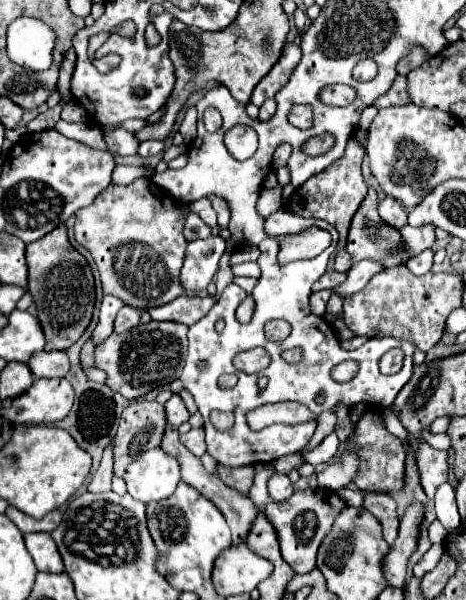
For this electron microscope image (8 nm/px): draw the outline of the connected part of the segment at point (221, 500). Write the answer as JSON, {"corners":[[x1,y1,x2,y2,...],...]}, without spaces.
{"corners":[[165,428,161,448,163,448,167,454,171,454,171,456,175,456,175,458,179,460,179,464,181,464,181,480,187,482,189,486,193,486,195,490,199,490,203,496,207,496,207,498,223,512,223,516,225,516,225,520,227,520,227,524,229,524,229,528,231,528,231,534,233,534,233,544,239,546,241,542,245,542,247,536,249,536,249,530,251,530,251,526,253,526,253,522,255,522,255,518,257,518,257,508,255,508,255,504,253,504,245,494,235,492,233,488,227,488,227,486,221,482,221,478,219,478,217,474,207,472,207,470,203,468,203,464,201,464,201,458,197,458,195,454,191,454,191,452,181,444,177,430]]}

